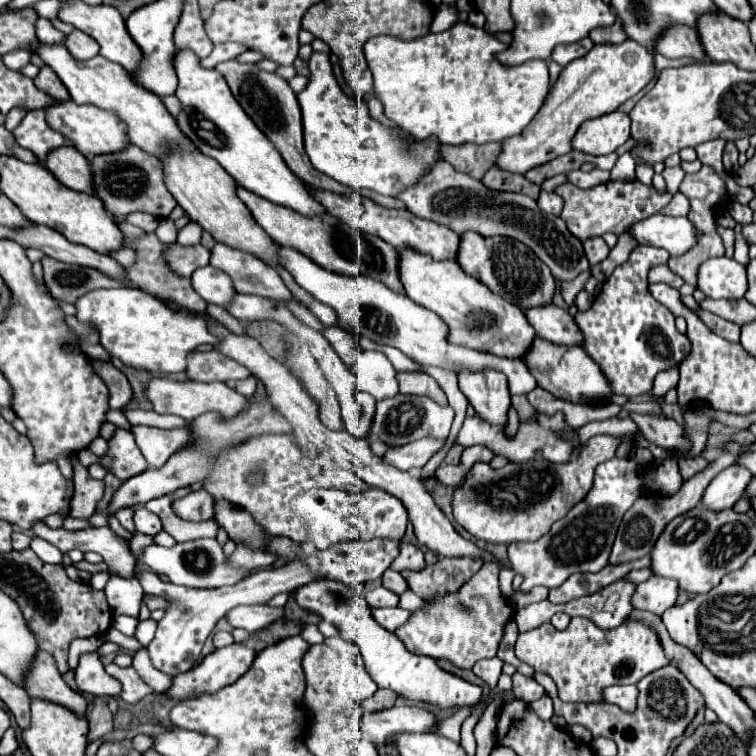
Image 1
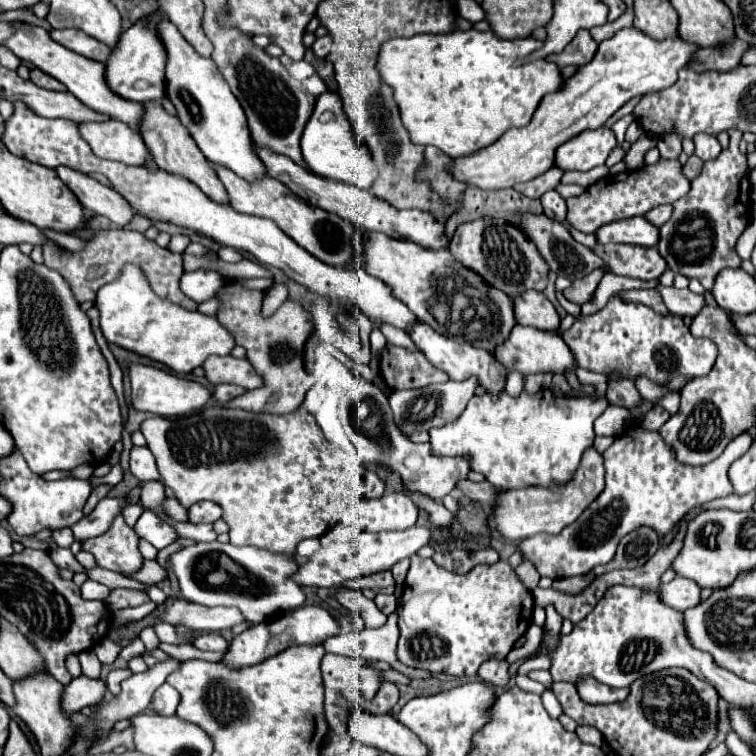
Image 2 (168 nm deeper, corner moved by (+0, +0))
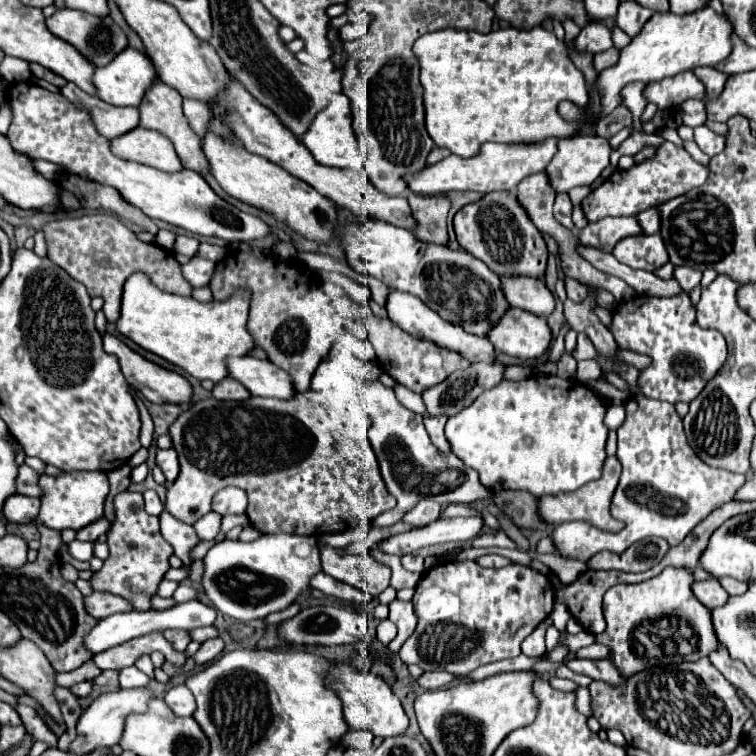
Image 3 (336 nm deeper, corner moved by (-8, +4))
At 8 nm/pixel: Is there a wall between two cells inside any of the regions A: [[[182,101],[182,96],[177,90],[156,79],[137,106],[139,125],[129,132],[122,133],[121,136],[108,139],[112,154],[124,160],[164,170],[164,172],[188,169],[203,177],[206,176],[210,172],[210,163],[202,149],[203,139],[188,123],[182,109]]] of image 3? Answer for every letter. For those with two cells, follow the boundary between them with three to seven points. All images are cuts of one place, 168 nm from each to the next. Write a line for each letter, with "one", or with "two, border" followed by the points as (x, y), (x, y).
A: two, border (139, 125), (162, 133), (172, 144), (183, 168)

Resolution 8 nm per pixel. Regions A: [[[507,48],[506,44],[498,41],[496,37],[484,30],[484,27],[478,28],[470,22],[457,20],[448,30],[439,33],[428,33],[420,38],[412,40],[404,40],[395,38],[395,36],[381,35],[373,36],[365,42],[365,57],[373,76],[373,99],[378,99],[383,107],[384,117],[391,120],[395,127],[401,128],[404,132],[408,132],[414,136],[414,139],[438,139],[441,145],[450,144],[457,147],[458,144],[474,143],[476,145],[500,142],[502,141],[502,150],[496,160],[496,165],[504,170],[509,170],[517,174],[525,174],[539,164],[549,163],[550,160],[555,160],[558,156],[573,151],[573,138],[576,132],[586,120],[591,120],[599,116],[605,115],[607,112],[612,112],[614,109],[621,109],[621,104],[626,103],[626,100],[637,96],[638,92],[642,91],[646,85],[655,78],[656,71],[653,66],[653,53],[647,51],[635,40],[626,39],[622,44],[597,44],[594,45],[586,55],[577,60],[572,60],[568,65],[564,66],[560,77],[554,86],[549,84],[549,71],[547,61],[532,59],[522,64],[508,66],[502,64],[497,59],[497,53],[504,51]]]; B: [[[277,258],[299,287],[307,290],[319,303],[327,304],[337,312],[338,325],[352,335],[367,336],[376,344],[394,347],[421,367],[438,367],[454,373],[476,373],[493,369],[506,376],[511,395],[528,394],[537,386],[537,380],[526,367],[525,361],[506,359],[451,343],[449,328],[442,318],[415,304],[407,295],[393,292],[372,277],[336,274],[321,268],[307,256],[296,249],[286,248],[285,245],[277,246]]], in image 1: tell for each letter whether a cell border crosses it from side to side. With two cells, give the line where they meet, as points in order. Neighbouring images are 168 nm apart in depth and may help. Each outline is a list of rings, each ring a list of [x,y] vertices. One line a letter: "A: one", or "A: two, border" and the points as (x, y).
A: two, border (551, 86), (543, 103), (527, 124), (517, 134), (506, 137), (503, 141)
B: one

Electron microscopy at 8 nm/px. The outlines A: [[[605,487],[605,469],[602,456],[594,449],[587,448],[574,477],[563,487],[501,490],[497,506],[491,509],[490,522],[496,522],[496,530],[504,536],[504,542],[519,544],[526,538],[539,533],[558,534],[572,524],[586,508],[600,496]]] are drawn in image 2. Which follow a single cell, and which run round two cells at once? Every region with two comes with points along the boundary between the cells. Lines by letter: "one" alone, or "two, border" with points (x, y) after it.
A: one

